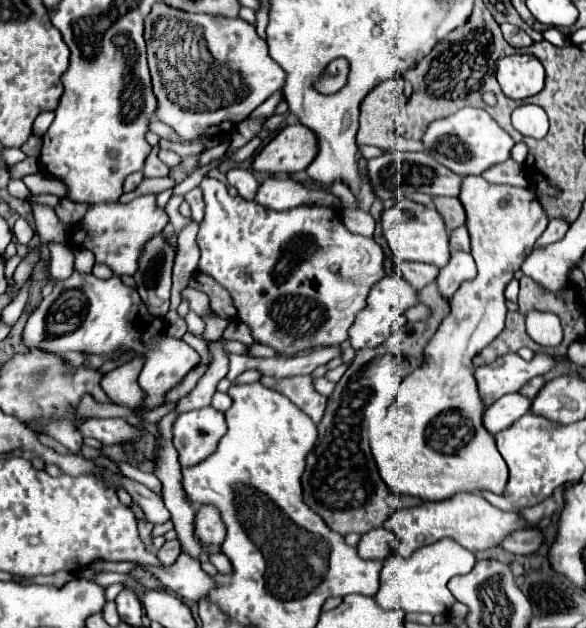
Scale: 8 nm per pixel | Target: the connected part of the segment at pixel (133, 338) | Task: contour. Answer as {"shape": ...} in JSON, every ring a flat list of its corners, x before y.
{"shape":[[72,272,70,278,56,280,50,296,42,300,24,328,24,346,42,348,48,352,84,350,92,354,110,354,118,348,134,350,146,356,146,364,138,376,138,384,146,394,142,408,158,408,166,394,176,388,184,376,200,362,200,354,184,340,166,334,164,320,150,316,138,292,122,284,118,276,100,280,94,274]]}

